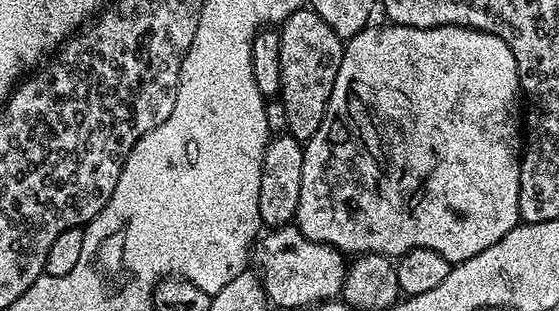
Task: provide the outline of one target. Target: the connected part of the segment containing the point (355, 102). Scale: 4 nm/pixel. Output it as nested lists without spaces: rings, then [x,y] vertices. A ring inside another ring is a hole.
[[[370,24],[344,42],[343,63],[339,67],[339,75],[335,75],[335,87],[331,91],[323,123],[313,138],[304,142],[303,187],[299,187],[295,224],[307,239],[333,245],[349,255],[383,253],[396,259],[412,249],[427,247],[431,251],[439,251],[439,255],[450,263],[466,261],[471,259],[471,255],[479,255],[479,251],[487,251],[491,243],[499,243],[499,239],[503,239],[503,235],[521,221],[519,175],[523,152],[523,94],[515,55],[503,39],[478,29],[464,29],[458,25],[420,29],[384,24]]]

